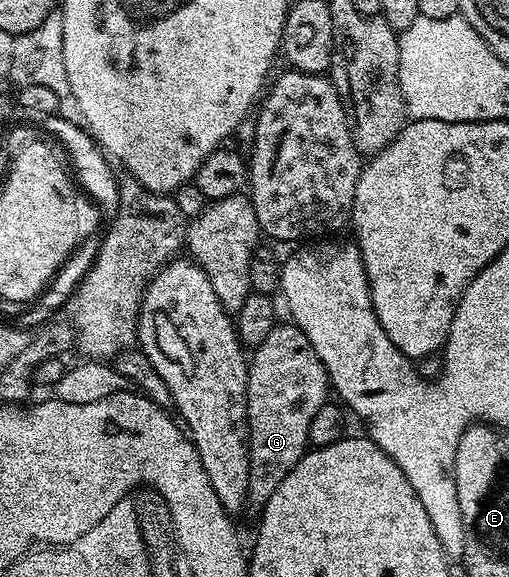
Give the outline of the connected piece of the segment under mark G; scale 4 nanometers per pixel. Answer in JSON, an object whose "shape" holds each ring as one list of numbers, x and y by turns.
{"shape":[[286,320,283,326,282,323,274,325,264,344,253,347,246,368,246,399,250,425,250,467,246,501,251,507,254,505,254,508,260,508,268,504,268,496,272,496,276,488,280,488,280,480,284,480,284,476,288,476,288,472,296,468,308,449,308,427,312,424,312,416,316,416,317,410,326,403,331,390,320,356,316,356,312,344,308,344,308,336,304,336,304,332,300,332,293,321]]}

